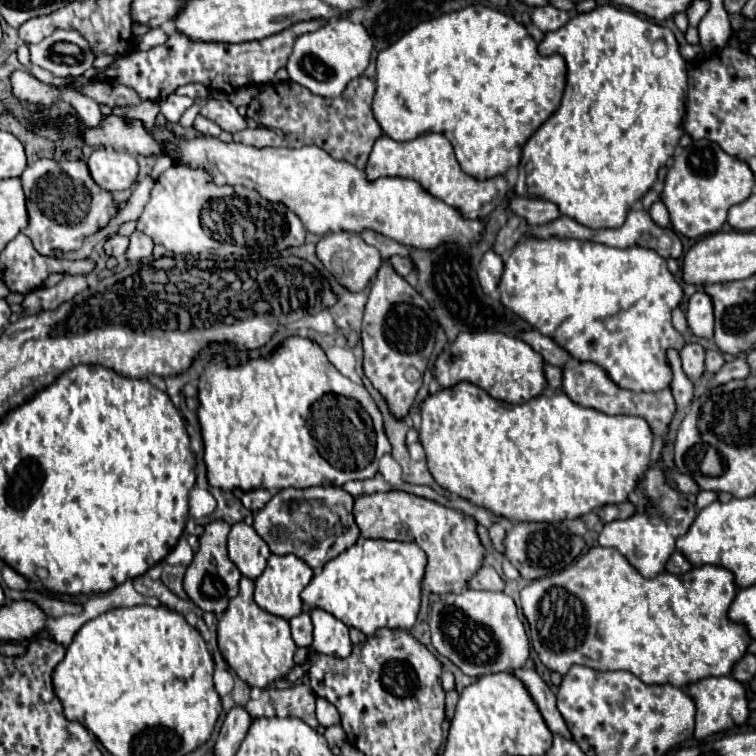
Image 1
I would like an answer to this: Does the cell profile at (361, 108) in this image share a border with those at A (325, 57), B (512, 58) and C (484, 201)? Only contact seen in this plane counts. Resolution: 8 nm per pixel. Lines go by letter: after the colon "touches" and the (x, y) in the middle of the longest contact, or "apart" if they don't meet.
A: touches (322, 95)
B: touches (372, 109)
C: touches (370, 151)

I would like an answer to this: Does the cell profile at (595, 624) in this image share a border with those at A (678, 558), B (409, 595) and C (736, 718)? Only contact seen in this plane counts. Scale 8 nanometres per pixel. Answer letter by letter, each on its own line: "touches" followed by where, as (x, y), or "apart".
A: touches (678, 573)
B: apart
C: touches (706, 677)

